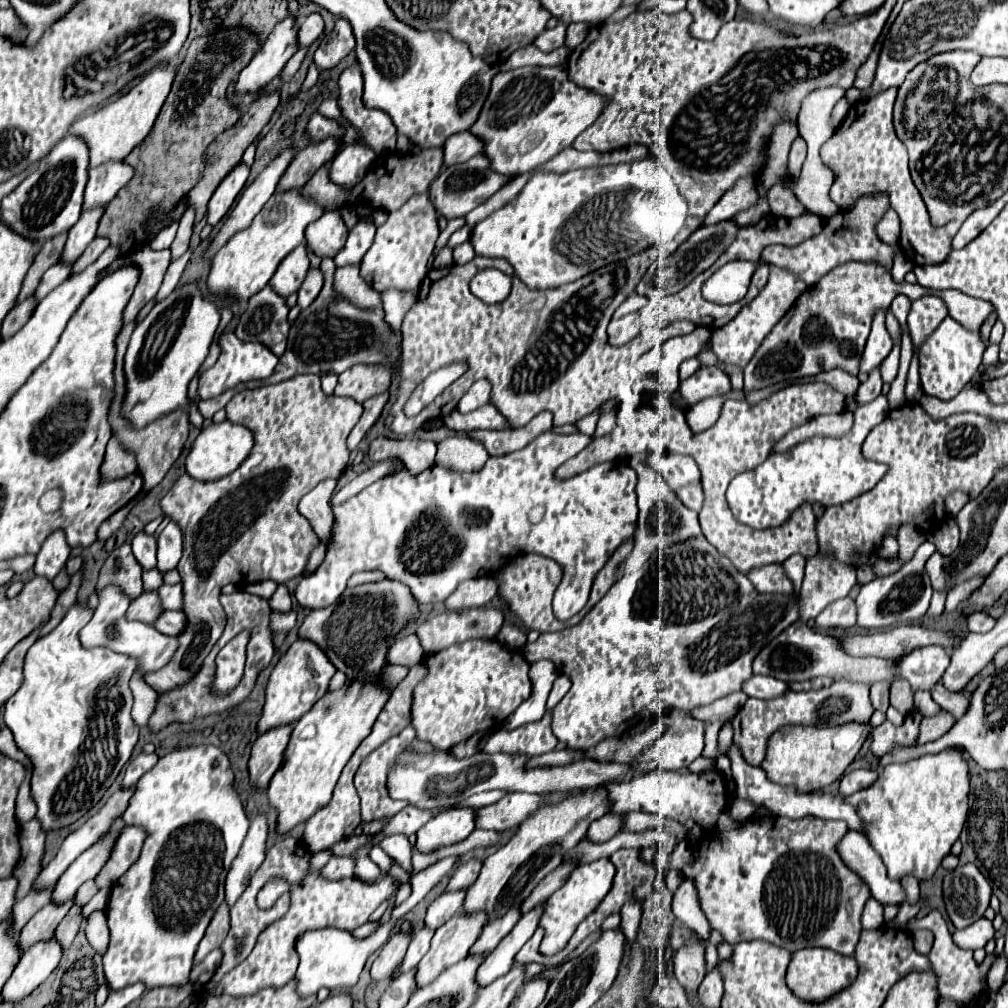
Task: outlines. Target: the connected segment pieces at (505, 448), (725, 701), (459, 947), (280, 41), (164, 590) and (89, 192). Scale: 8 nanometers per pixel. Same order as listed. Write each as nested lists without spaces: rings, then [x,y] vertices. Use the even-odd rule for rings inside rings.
[[[541,412],[523,428],[517,428],[517,430],[475,430],[475,432],[469,432],[469,436],[477,438],[481,444],[485,444],[489,456],[505,456],[509,452],[525,448],[525,444],[533,442],[539,434],[551,430],[551,422],[553,422],[553,416],[549,416],[547,412]]]
[[[733,692],[721,700],[715,700],[713,704],[707,704],[707,706],[699,706],[691,712],[693,718],[701,720],[705,724],[705,748],[703,748],[703,756],[705,758],[717,758],[719,756],[719,740],[717,740],[717,734],[721,730],[721,726],[731,718],[735,716],[741,706],[745,704],[745,694],[741,692]]]
[[[461,910],[443,926],[437,928],[429,952],[419,962],[417,970],[419,988],[433,982],[437,974],[441,974],[445,968],[457,964],[469,954],[471,946],[475,944],[483,926],[487,924],[485,916],[487,916],[485,910],[479,910],[475,914],[465,914]]]
[[[285,18],[279,22],[267,40],[261,44],[253,60],[241,70],[235,84],[237,94],[257,92],[265,88],[287,64],[287,60],[297,52],[297,26],[295,18]]]
[[[163,584],[159,590],[159,596],[161,596],[161,604],[167,610],[183,610],[183,588],[181,588],[181,584],[175,584],[175,586]]]
[[[121,160],[121,162],[105,162],[97,168],[89,170],[89,182],[85,188],[85,202],[83,208],[93,206],[107,206],[115,194],[131,180],[133,168]]]

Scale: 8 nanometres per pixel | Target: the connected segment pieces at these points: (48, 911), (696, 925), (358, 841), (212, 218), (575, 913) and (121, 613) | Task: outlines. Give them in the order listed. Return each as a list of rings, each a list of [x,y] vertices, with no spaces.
[[[75,898],[57,904],[57,902],[49,902],[47,906],[43,906],[21,930],[19,934],[19,948],[25,950],[25,946],[33,946],[33,942],[39,942],[41,938],[49,938],[55,934],[55,928],[59,926],[59,922],[65,918],[65,914],[69,912],[69,908],[75,904]]]
[[[683,880],[673,894],[673,914],[677,918],[677,924],[693,928],[703,942],[709,940],[711,928],[705,914],[701,912],[701,906],[697,906],[697,890],[693,890],[693,884],[689,880]]]
[[[373,835],[351,836],[328,849],[331,850],[335,856],[350,856],[359,846],[366,844],[371,838],[373,838]]]
[[[241,162],[241,166],[237,166],[237,170],[233,170],[233,174],[229,174],[229,178],[225,178],[225,182],[221,182],[221,186],[215,190],[215,194],[209,202],[209,210],[207,210],[209,226],[215,226],[229,212],[233,200],[245,186],[247,176],[249,176],[249,168]]]
[[[601,858],[601,860],[589,862],[589,864],[581,864],[573,870],[569,880],[557,892],[551,894],[551,898],[545,904],[545,914],[541,918],[541,924],[539,924],[541,928],[545,928],[545,938],[541,942],[543,954],[555,954],[567,944],[567,940],[573,936],[577,924],[589,912],[593,912],[593,908],[597,908],[599,902],[609,892],[611,884],[613,884],[613,874],[615,874],[615,866],[609,862],[609,858]]]
[[[109,586],[109,590],[101,590],[99,592],[99,606],[97,606],[91,622],[81,630],[81,644],[85,648],[105,646],[113,652],[131,656],[133,660],[137,660],[137,672],[141,676],[165,668],[171,662],[173,654],[177,652],[177,646],[179,646],[177,638],[161,634],[153,624],[133,624],[133,622],[129,622],[125,618],[127,608],[129,608],[129,598],[125,598],[119,590],[113,590],[113,586]]]

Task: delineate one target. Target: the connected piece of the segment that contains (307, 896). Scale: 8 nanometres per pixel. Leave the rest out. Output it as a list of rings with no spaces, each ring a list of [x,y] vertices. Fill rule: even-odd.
[[[319,872],[307,874],[301,882],[289,886],[291,894],[291,908],[289,912],[267,926],[265,932],[261,932],[253,952],[225,978],[221,980],[221,986],[217,986],[217,994],[229,994],[229,996],[245,996],[255,994],[261,986],[285,986],[295,976],[297,970],[297,952],[295,952],[295,938],[297,934],[305,930],[319,930],[319,928],[341,928],[341,930],[355,930],[357,926],[365,924],[369,916],[379,908],[381,902],[385,902],[393,892],[397,890],[395,878],[383,876],[373,886],[361,882],[359,878],[343,878],[343,880],[327,880]]]

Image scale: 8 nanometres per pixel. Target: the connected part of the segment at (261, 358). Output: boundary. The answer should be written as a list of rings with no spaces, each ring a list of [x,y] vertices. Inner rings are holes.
[[[229,332],[221,338],[221,356],[219,356],[219,360],[215,362],[215,366],[211,366],[209,370],[205,370],[201,374],[197,396],[199,396],[199,400],[209,400],[209,398],[219,396],[225,390],[233,388],[239,382],[269,378],[273,374],[275,366],[277,366],[277,360],[279,358],[267,346],[261,346],[257,342],[243,342],[233,332]]]

